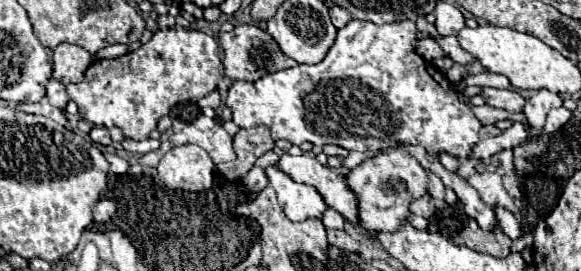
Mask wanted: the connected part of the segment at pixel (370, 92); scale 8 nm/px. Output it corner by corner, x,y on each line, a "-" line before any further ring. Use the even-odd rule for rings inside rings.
351,20
351,24
347,24
347,28
341,28
337,32
337,38
335,38
335,44
329,48
327,56
319,62
319,64
313,64
313,66
307,66
307,64
301,64
301,66
295,66
295,68
287,68
287,70
279,70
279,72
273,72
273,74
267,74
263,78
259,78
257,82
233,82
233,86
229,88
229,96
227,96
227,106
231,108
233,112
233,122
239,126
239,128
253,128
253,126
267,126
271,130
271,138
273,140
289,140
291,144
297,144
301,146
303,142
311,142
315,146
325,146
325,144
335,144
335,146
341,146
345,150
357,150
357,152
367,152
367,150
387,150
387,148
395,148
399,144
405,144
405,146
423,146
427,150
427,154
431,156
439,156
439,154
449,154
453,158
457,158
459,162
461,160
467,160
473,156
473,146
479,142
479,130
481,130
481,122
475,118
473,110
469,104
465,104
461,98
459,98
459,92
457,88
445,78
445,74
441,74
433,64
427,66
427,62
415,52
415,24
411,24
409,20
405,22
395,22
395,24
373,24
373,22
363,22
363,20

